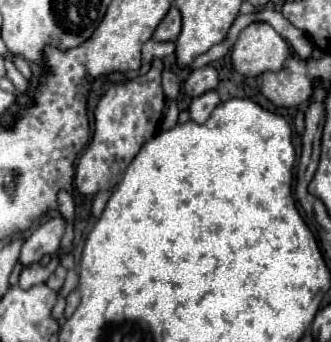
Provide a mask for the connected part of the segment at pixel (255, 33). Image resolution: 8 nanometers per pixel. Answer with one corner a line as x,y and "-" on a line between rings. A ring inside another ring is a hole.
258,22
258,24
246,26
240,32
236,44
232,46
232,64
244,76
260,76
260,74
264,74
268,70
278,72
284,66
284,60
288,56
290,56
288,42
266,22

